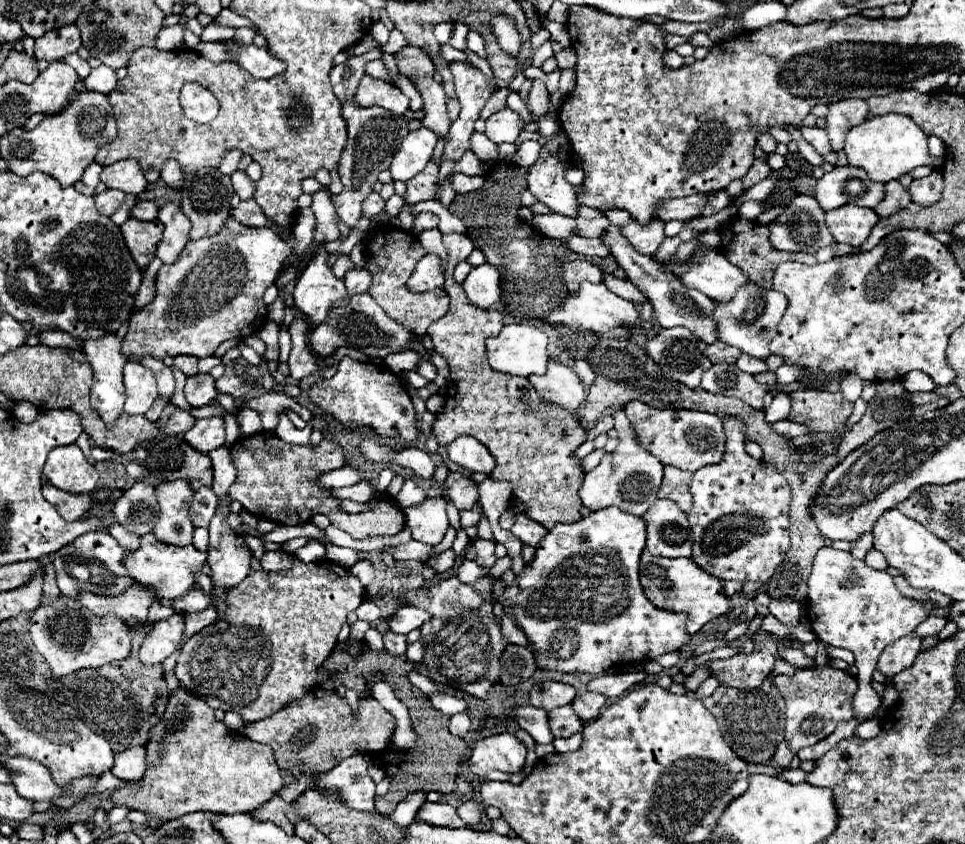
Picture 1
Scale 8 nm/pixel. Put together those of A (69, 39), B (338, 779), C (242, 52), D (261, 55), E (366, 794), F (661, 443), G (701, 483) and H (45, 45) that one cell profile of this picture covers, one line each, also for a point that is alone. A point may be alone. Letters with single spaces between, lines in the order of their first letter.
A H
B E
C D
F
G

